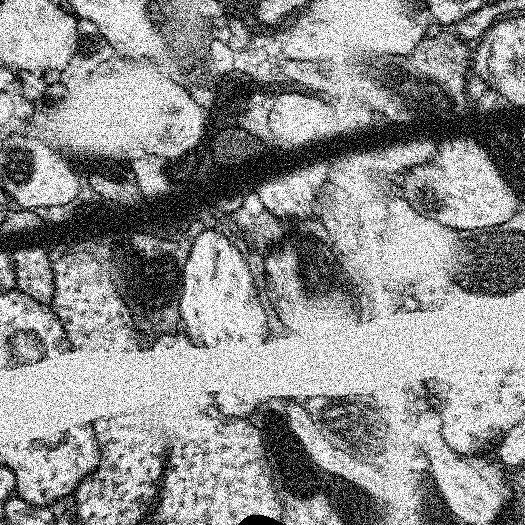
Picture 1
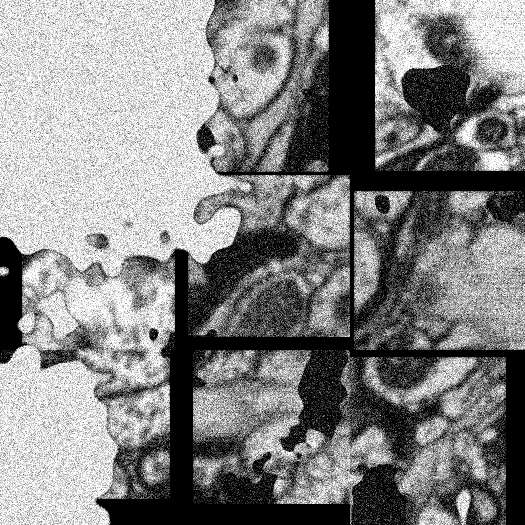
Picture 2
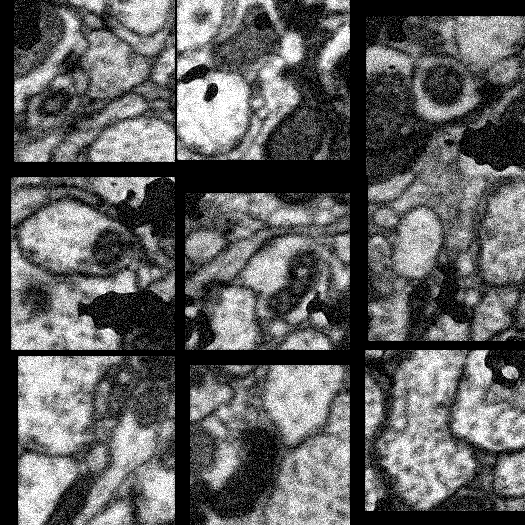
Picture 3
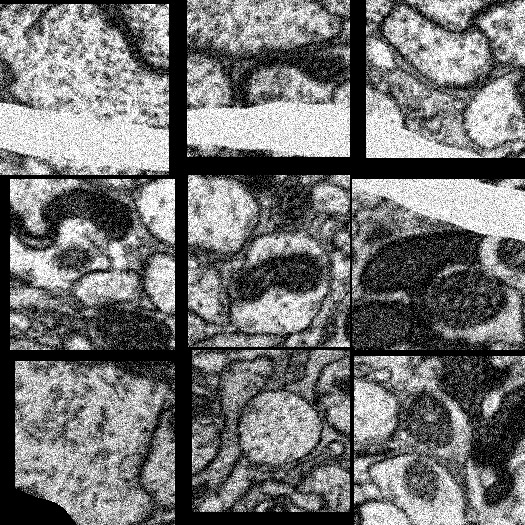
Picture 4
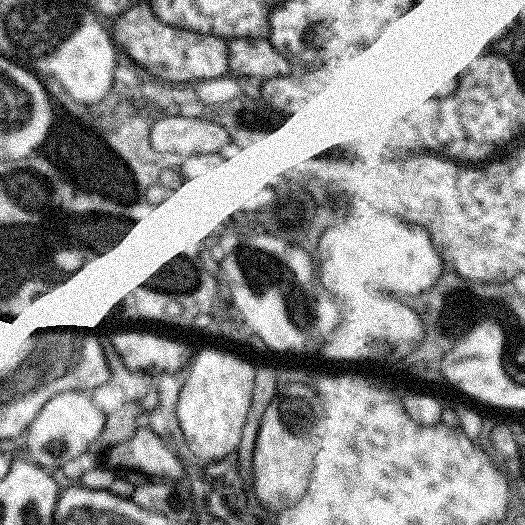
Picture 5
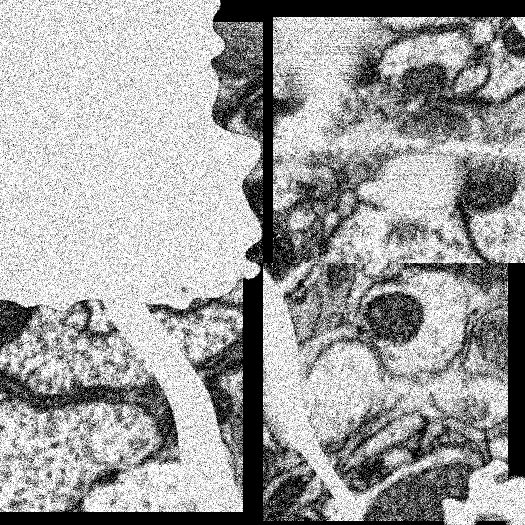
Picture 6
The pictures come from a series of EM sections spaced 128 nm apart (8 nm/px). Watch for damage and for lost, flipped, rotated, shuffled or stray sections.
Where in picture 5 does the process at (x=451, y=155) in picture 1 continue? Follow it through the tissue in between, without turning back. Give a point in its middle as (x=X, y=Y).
(x=286, y=433)

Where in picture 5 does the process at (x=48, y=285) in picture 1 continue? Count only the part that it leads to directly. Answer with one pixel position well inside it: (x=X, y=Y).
(x=254, y=58)

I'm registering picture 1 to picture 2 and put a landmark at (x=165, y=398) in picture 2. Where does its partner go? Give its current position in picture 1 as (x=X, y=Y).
(x=71, y=295)

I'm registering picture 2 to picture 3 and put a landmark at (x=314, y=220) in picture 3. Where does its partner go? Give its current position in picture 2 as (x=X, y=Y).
(x=311, y=44)

